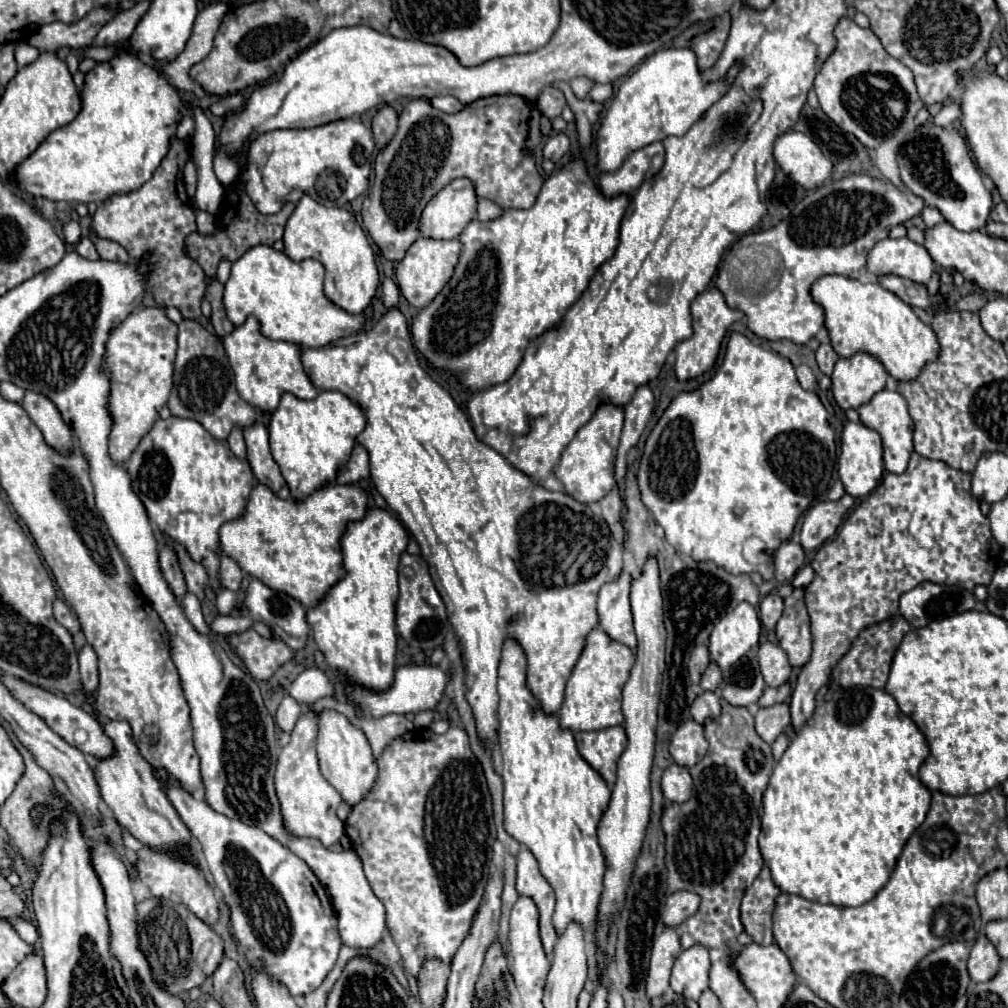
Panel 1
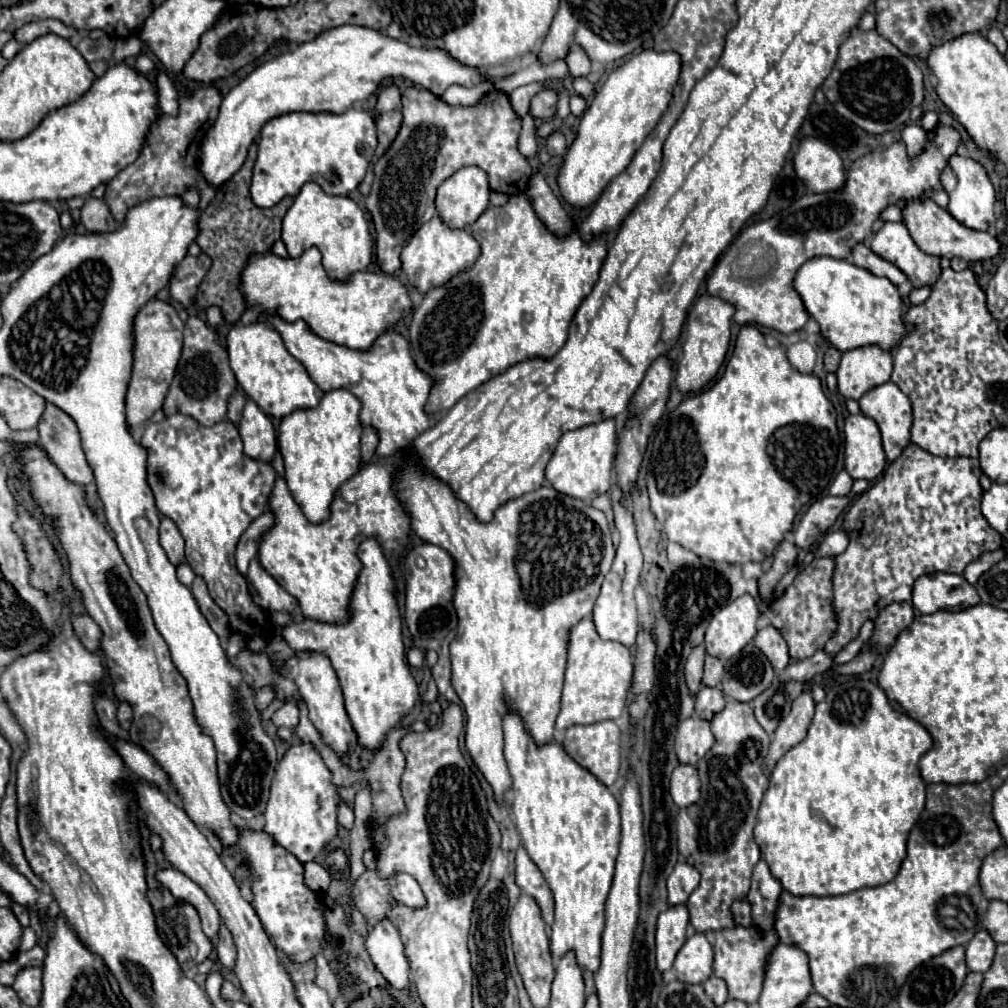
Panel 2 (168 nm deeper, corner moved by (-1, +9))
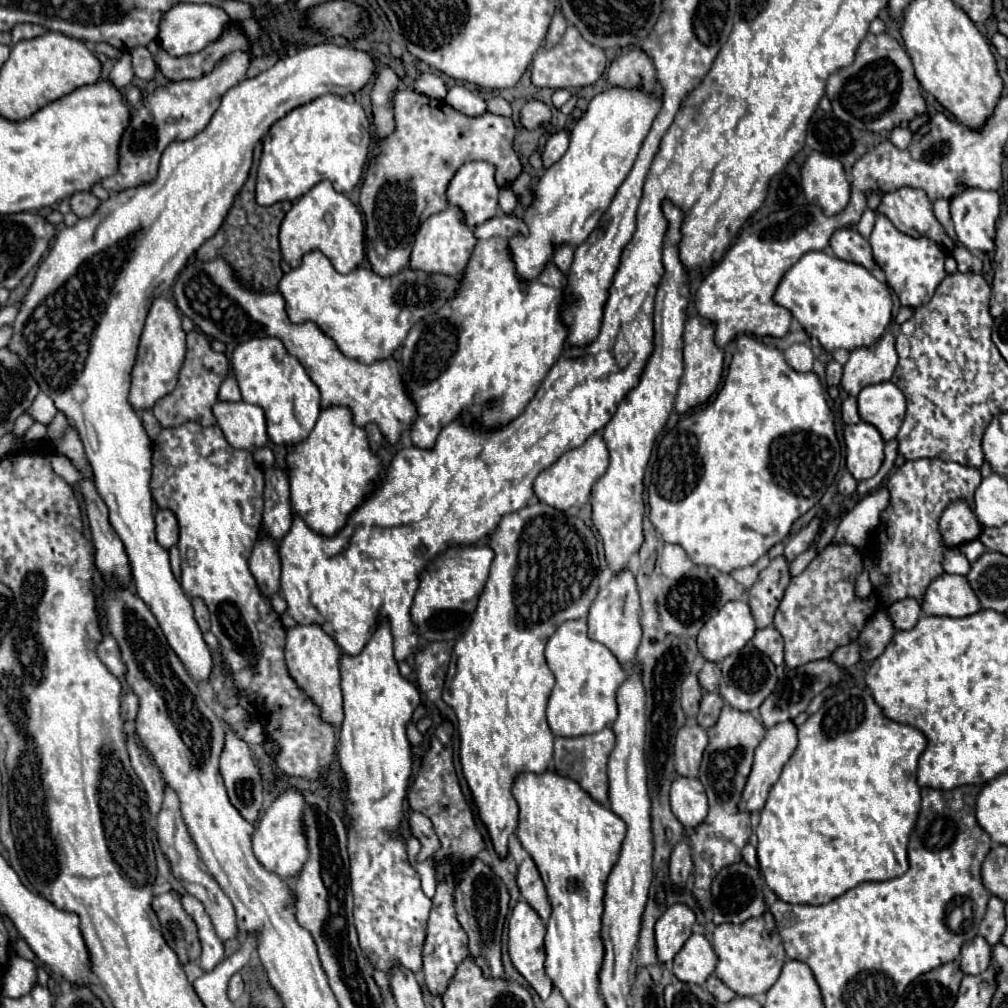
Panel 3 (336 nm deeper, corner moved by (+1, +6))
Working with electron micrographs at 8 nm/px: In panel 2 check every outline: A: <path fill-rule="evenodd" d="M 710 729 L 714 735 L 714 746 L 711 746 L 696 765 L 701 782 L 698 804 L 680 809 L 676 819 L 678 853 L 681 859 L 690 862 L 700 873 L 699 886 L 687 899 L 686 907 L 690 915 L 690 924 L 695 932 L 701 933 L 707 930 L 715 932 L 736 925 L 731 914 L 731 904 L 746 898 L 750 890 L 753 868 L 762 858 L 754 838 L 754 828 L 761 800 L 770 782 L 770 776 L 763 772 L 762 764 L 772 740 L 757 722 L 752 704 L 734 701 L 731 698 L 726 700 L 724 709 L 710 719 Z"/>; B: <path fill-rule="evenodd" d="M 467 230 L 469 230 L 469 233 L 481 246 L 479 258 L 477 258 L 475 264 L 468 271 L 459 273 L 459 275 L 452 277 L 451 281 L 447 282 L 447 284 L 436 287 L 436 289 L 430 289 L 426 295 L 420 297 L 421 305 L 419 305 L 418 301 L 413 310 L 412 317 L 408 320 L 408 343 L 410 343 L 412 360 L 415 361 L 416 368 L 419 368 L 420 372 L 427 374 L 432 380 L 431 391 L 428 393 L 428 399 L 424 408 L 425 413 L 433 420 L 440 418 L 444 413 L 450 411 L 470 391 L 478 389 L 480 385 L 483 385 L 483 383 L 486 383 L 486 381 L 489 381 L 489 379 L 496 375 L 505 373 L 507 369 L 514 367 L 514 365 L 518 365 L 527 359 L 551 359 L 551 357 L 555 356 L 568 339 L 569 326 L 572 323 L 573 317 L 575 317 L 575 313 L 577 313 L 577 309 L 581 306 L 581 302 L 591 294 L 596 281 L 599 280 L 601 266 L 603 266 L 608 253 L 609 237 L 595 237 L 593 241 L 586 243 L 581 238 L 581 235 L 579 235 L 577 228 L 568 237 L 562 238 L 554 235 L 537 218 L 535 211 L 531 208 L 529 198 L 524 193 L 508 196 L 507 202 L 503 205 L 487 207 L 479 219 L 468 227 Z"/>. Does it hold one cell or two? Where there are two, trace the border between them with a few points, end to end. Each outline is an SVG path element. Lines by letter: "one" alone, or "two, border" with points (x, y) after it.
A: one
B: one

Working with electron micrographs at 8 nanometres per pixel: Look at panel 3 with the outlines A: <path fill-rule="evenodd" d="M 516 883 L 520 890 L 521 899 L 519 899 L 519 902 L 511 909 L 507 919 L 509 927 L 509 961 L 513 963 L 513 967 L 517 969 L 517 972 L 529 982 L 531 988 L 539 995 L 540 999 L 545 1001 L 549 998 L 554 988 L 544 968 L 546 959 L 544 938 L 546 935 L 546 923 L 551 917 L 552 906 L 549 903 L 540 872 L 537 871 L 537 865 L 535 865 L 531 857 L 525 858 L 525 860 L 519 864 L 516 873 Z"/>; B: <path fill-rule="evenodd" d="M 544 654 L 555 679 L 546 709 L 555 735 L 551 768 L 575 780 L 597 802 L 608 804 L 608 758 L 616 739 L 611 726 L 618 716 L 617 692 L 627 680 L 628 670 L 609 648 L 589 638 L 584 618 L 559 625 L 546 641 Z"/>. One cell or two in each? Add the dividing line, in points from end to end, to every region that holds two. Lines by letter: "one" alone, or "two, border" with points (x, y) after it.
A: two, border (521, 898), (528, 903), (545, 923)
B: two, border (610, 726), (602, 727), (593, 733), (555, 737)

